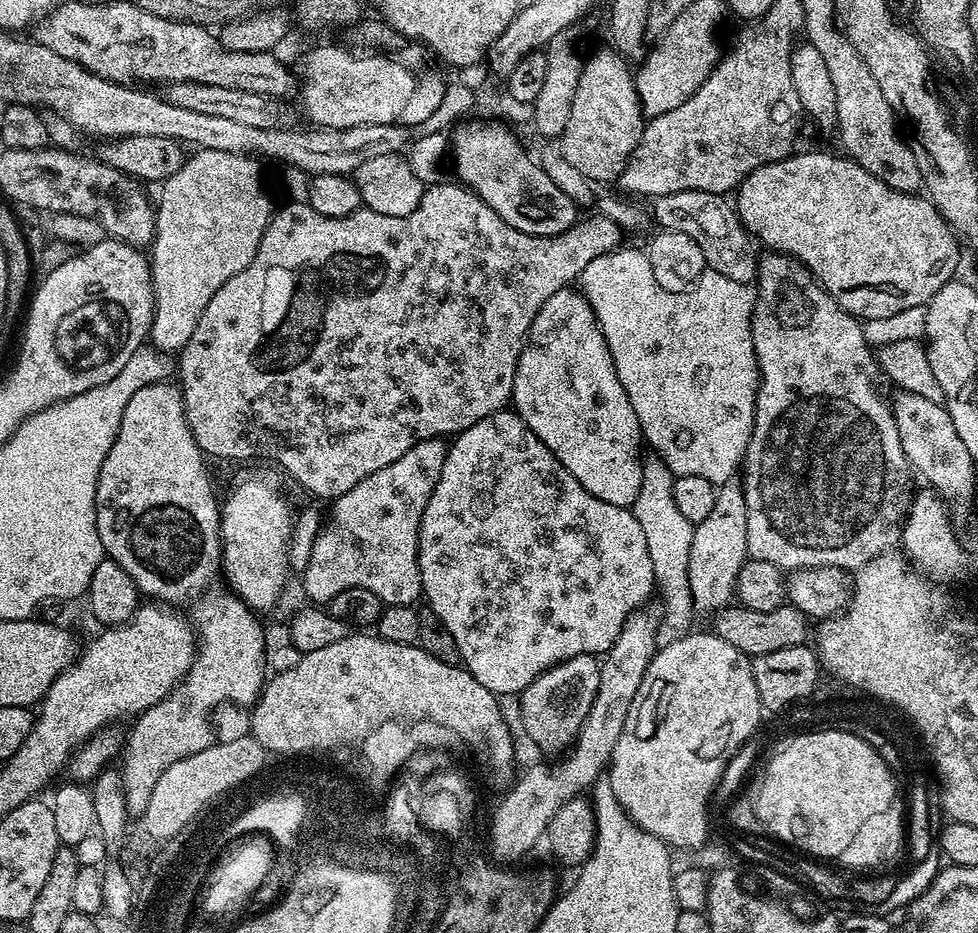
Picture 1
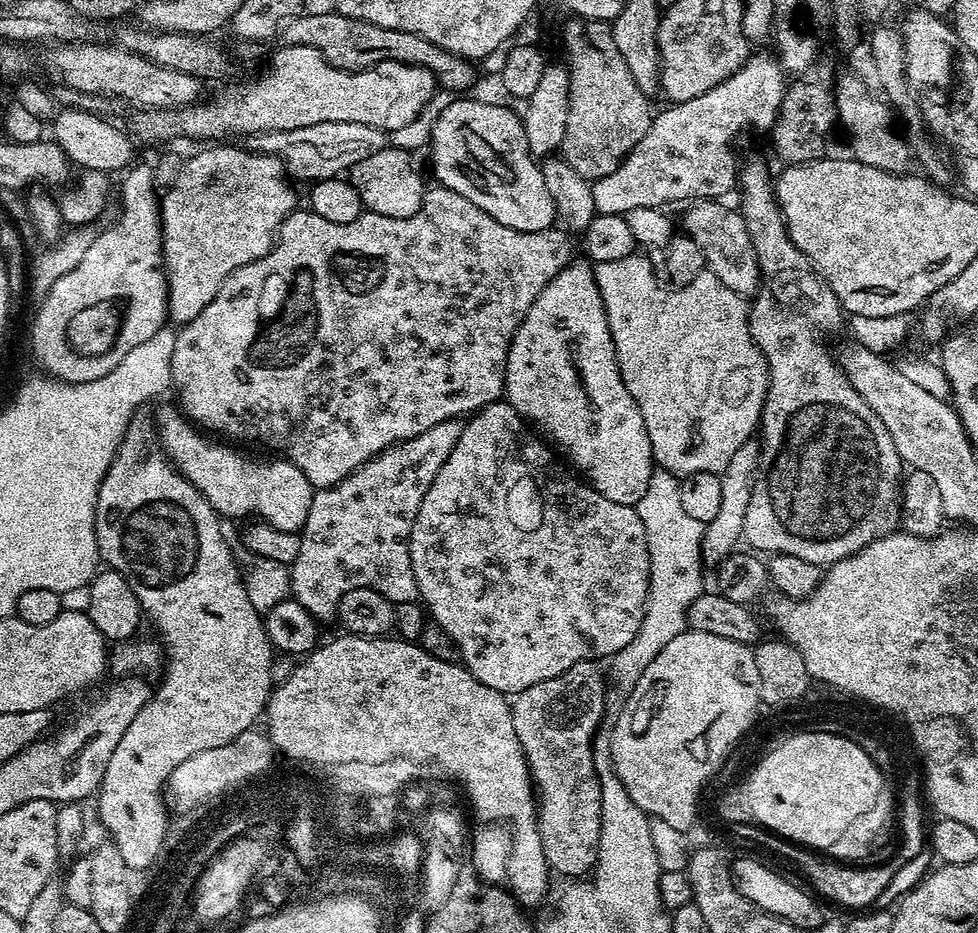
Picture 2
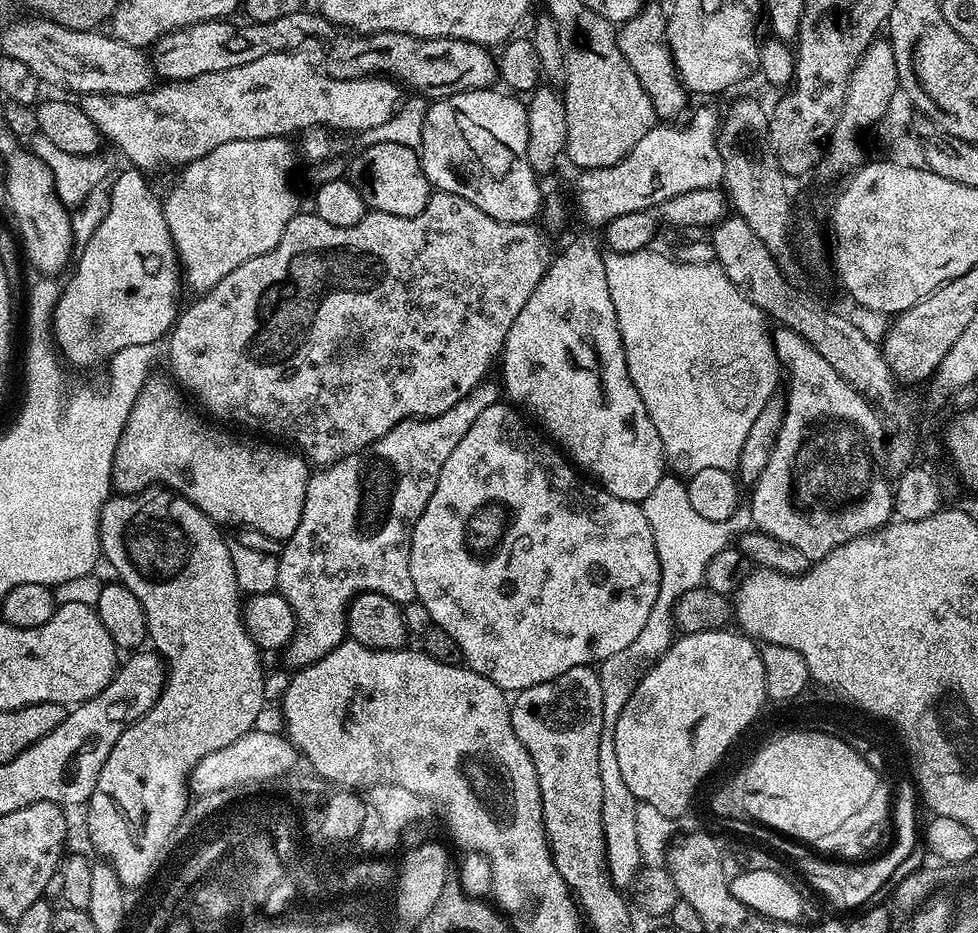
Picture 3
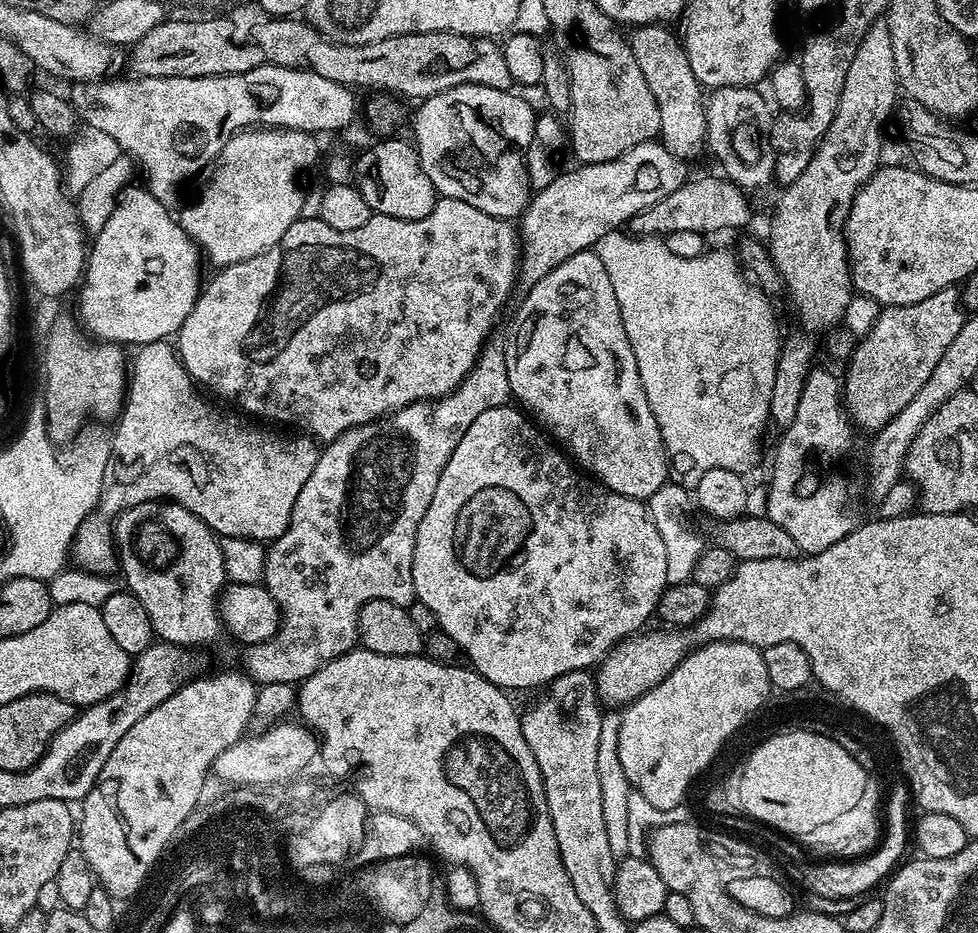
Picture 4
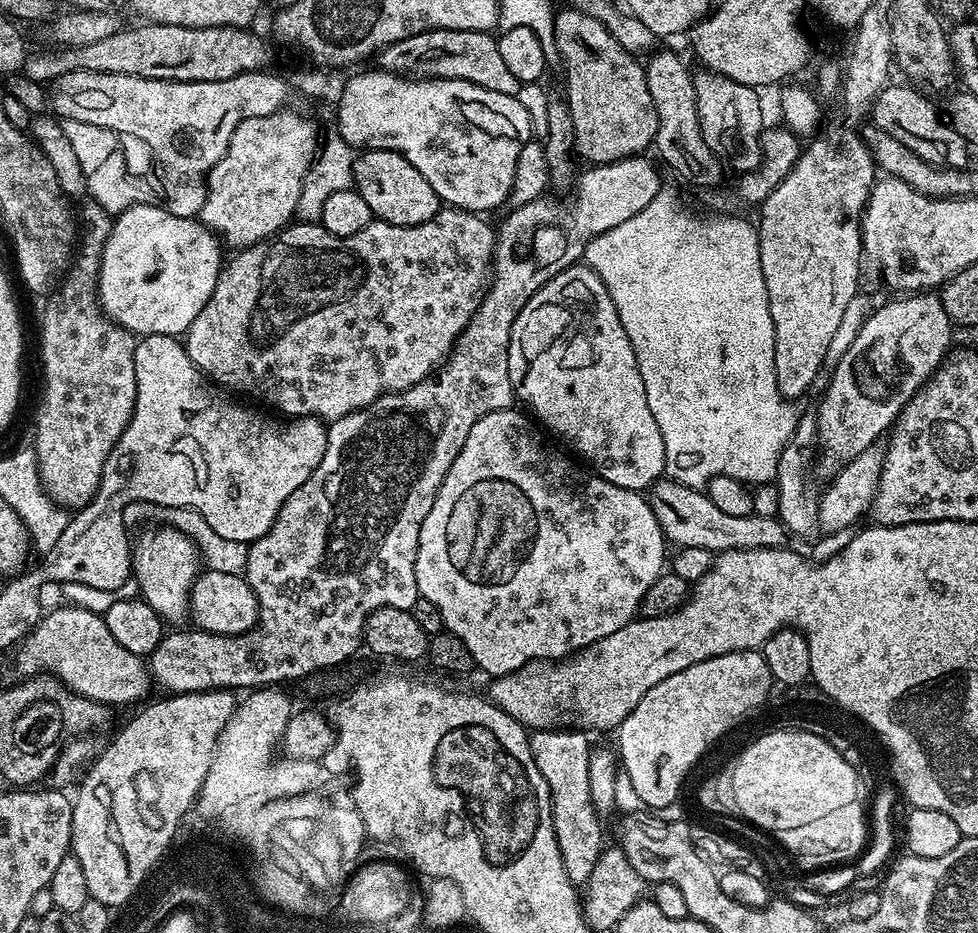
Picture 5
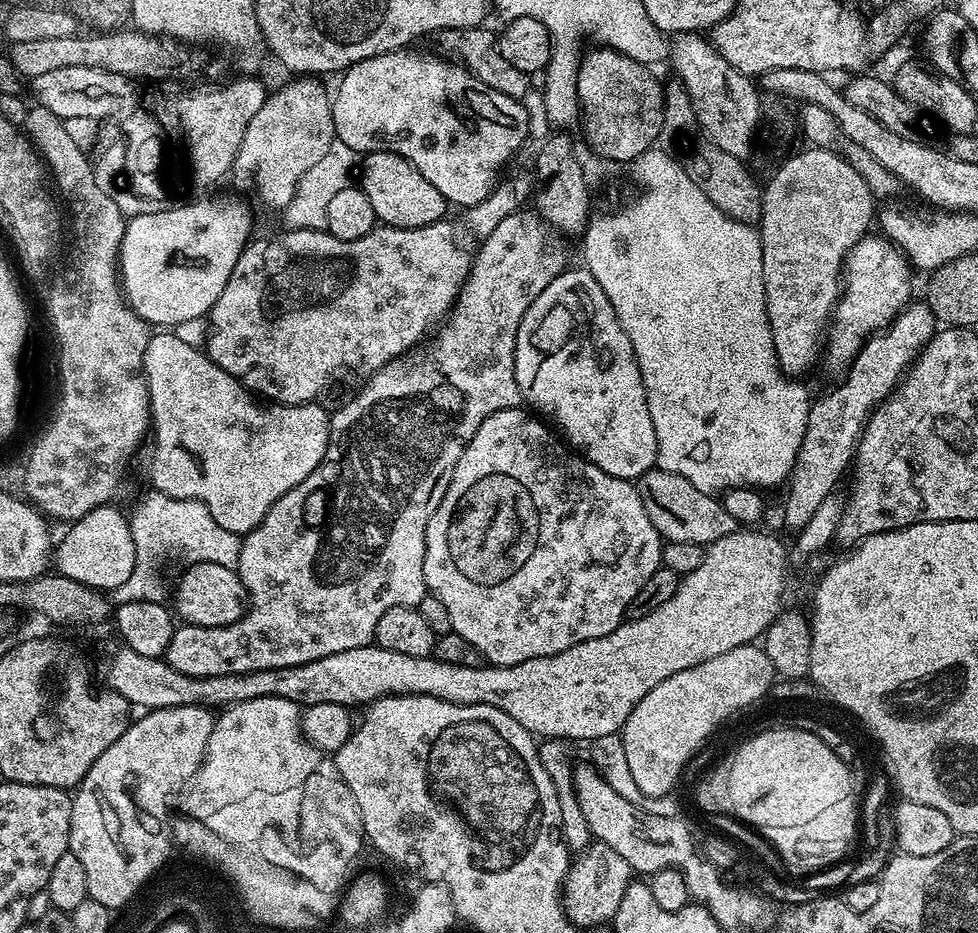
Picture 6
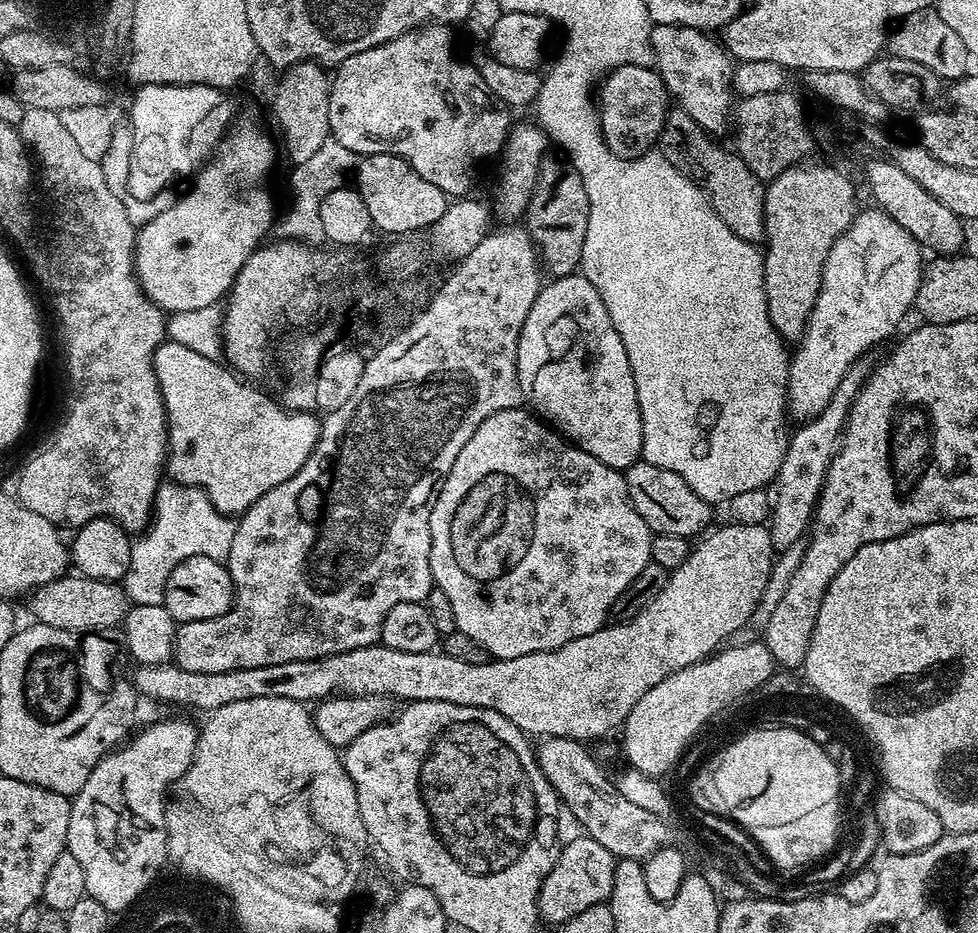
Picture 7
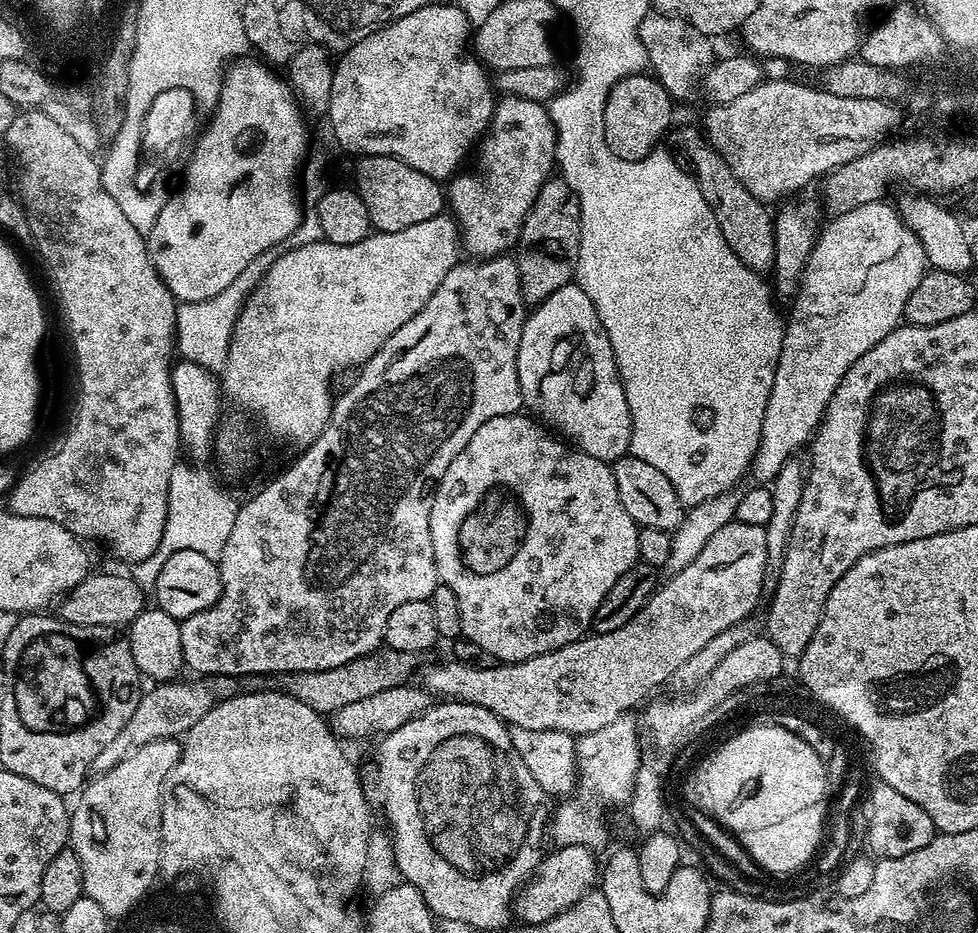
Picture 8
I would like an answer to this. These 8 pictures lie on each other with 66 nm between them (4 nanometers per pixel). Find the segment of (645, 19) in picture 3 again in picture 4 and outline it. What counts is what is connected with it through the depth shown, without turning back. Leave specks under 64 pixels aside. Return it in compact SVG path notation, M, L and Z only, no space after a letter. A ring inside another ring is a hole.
M663 23L641 24L630 36L630 43L634 62L638 62L638 70L642 70L646 86L650 86L654 102L658 102L659 139L674 155L687 158L706 148L706 92L694 78L694 70L690 70L681 37L668 28Z

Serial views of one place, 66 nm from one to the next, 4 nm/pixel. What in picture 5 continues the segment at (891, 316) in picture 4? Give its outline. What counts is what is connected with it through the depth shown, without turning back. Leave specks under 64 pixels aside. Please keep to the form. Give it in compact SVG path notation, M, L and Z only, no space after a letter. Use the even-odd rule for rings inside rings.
M925 290L892 299L896 300L865 318L828 380L820 410L815 411L818 455L814 468L824 478L842 471L866 446L877 443L891 429L900 411L953 347L954 325L939 295Z

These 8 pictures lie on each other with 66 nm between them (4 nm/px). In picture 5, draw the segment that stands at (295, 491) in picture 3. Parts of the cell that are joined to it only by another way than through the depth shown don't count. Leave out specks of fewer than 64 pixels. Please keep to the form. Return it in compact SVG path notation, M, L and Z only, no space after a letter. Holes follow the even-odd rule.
M166 334L139 337L134 350L134 376L134 414L106 458L96 496L69 515L62 538L43 555L44 572L56 586L80 582L99 590L115 590L130 580L130 532L123 522L123 510L130 503L153 504L160 510L189 508L197 511L218 536L253 544L274 526L286 498L306 482L326 452L328 430L319 417L277 418L243 408L238 401L231 400L236 398L190 362L190 354L177 337Z

